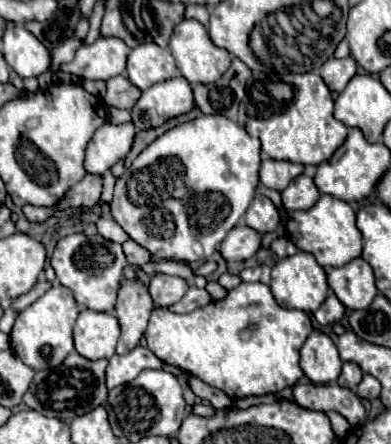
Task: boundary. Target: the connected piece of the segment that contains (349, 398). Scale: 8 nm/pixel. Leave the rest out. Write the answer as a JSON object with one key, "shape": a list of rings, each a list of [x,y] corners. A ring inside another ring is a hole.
{"shape":[[[295,384],[293,400],[309,410],[335,410],[347,418],[353,428],[359,428],[367,420],[361,398],[353,390],[339,384]]]}

